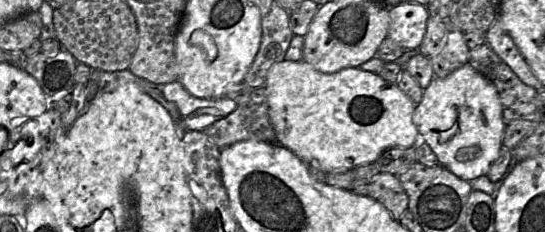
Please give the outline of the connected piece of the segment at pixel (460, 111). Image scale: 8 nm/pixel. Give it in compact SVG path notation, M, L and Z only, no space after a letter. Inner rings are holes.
M464 64L446 77L434 77L423 90L412 121L419 135L436 154L439 164L467 182L486 176L503 148L503 105L491 81Z

